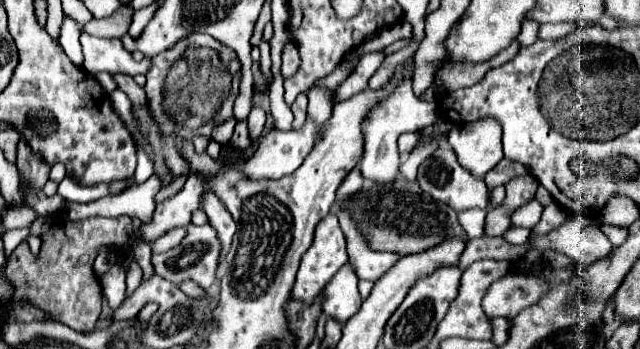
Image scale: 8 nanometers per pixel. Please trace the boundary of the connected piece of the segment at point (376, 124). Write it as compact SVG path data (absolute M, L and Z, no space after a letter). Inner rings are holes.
M403 76L403 82L389 94L381 104L377 102L369 112L362 124L363 158L359 162L361 174L365 180L373 182L393 182L399 172L399 150L397 140L403 132L419 132L431 122L435 122L437 116L437 104L435 102L423 102L413 94L413 76Z

